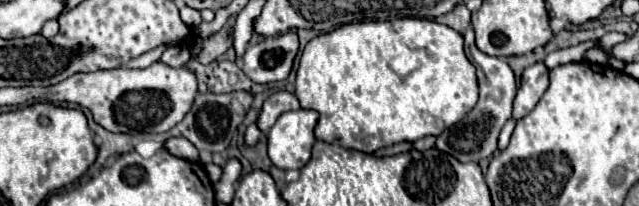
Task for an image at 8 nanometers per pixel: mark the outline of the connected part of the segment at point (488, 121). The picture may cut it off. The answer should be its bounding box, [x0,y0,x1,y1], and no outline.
[435,27,517,163]

